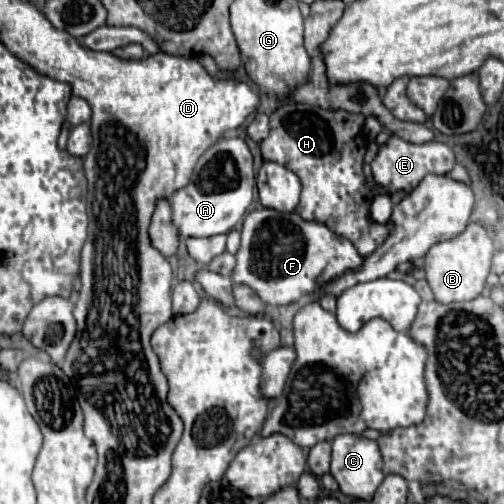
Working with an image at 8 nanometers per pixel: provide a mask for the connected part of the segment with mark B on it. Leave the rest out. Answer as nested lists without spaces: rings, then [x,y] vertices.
[[[474,222],[468,224],[466,230],[456,238],[434,244],[424,256],[424,272],[436,302],[450,304],[450,302],[464,302],[464,300],[478,298],[484,290],[486,276],[490,272],[492,254],[494,254],[494,244],[486,228]]]

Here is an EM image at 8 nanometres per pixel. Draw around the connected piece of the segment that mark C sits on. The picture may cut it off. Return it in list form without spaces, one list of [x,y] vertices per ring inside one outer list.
[[[338,434],[332,440],[332,476],[340,484],[340,490],[352,498],[370,500],[374,496],[374,490],[382,484],[384,472],[382,472],[382,456],[376,440],[368,440],[364,436],[354,434]]]

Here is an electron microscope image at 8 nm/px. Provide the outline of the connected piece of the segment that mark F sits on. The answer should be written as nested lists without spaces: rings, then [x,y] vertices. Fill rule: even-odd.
[[[270,208],[254,210],[246,216],[242,226],[242,244],[236,252],[236,268],[234,268],[234,282],[250,286],[266,304],[290,304],[300,300],[302,296],[312,294],[322,284],[330,282],[332,278],[344,274],[346,270],[358,268],[362,264],[362,258],[350,246],[348,240],[342,236],[334,236],[334,232],[322,224],[322,222],[306,222],[296,212],[284,214]]]

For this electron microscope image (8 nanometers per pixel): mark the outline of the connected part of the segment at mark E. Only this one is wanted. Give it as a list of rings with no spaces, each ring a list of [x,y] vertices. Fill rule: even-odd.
[[[386,142],[380,146],[374,162],[372,162],[372,176],[378,180],[380,186],[388,190],[412,190],[418,182],[430,174],[448,174],[454,166],[454,152],[442,142],[426,142],[426,144],[412,144],[412,142]]]

